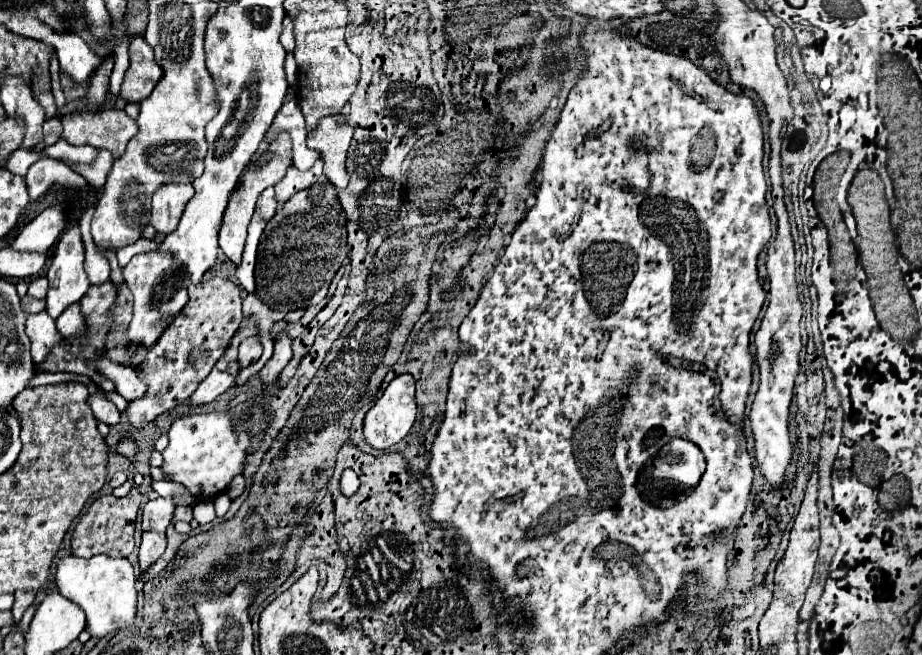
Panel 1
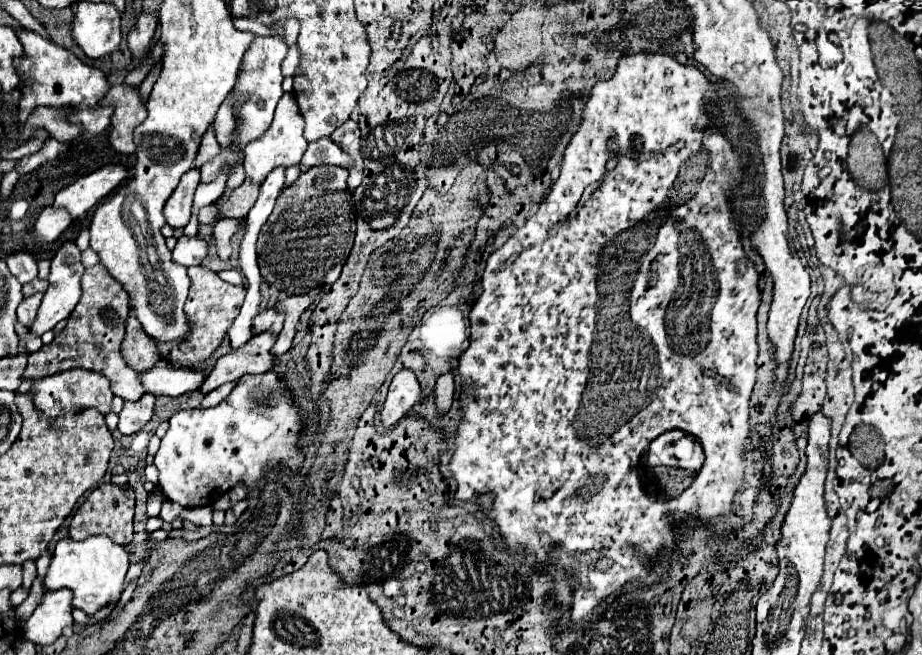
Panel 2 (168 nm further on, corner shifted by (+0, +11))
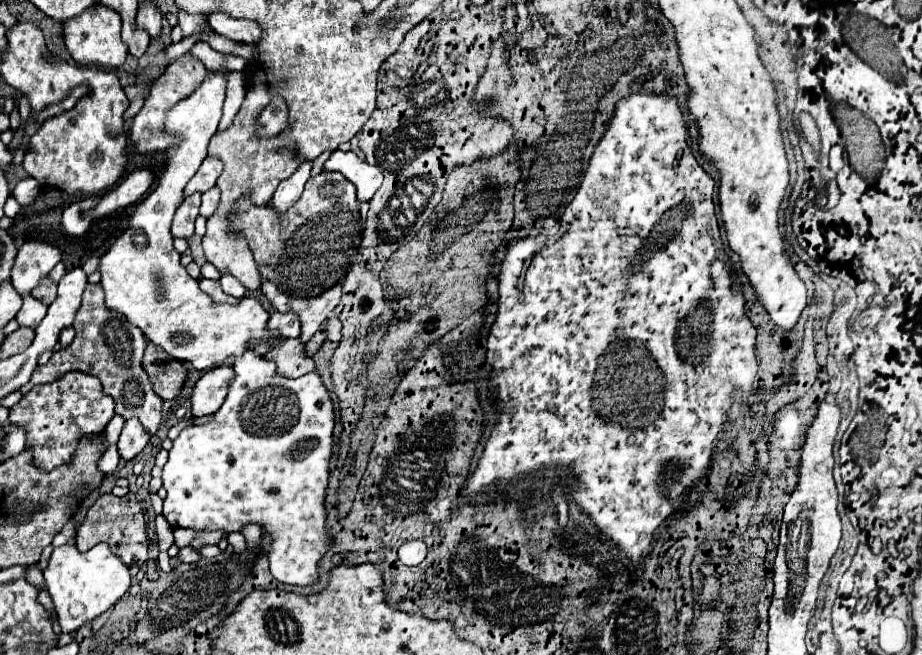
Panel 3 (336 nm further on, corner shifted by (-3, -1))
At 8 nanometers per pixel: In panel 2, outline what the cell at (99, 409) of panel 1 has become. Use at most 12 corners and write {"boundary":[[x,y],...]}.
{"boundary":[[86,369],[36,379],[34,407],[52,423],[91,407],[106,415],[106,377]]}

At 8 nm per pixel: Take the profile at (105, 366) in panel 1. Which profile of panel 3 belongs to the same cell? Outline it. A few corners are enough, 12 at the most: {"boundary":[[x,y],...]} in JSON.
{"boundary":[[231,365],[209,369],[191,391],[193,417],[215,413],[227,395]]}

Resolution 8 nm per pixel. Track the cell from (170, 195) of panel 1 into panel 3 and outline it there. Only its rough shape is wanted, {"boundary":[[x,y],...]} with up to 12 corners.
{"boundary":[[201,193],[185,197],[173,217],[173,237],[189,239]]}

